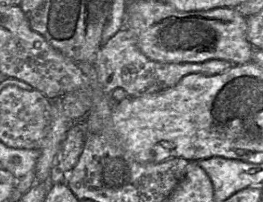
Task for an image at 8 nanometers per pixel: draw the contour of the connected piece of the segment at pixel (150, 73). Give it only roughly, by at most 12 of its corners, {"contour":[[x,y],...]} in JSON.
{"contour":[[122,27],[92,65],[102,89],[141,97],[233,64],[157,62]]}

